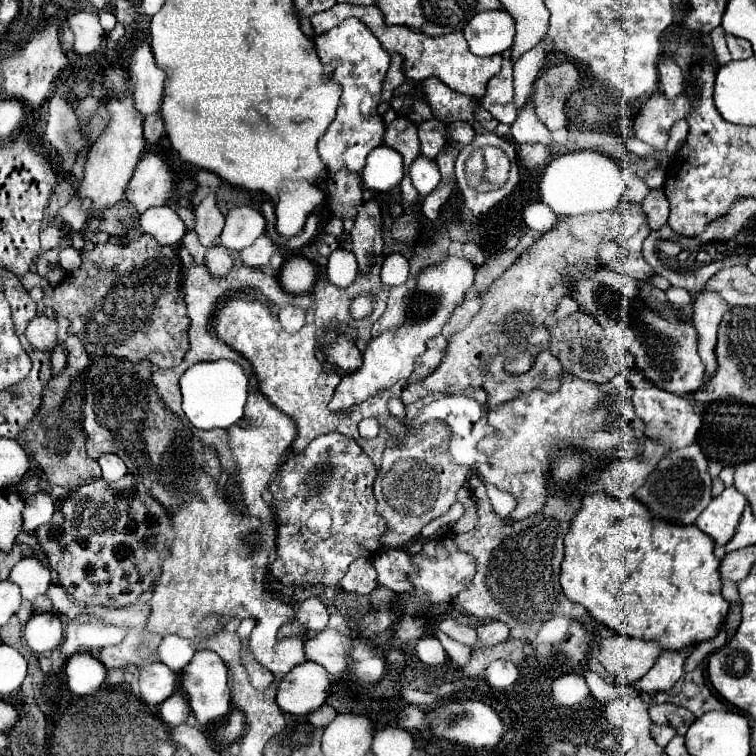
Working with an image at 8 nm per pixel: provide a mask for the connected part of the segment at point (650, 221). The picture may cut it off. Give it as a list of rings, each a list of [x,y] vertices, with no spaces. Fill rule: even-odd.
[[[655,189],[647,195],[643,203],[643,211],[647,215],[647,225],[651,231],[657,231],[665,225],[667,215],[669,215],[669,203],[667,203],[663,189]]]

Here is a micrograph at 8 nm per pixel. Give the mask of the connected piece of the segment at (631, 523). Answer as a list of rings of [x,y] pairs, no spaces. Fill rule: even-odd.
[[[597,492],[595,495],[583,497],[583,505],[581,505],[579,513],[573,517],[571,529],[565,535],[565,559],[563,559],[563,565],[561,565],[561,579],[559,581],[561,581],[563,593],[567,595],[569,601],[583,605],[595,621],[607,625],[615,633],[629,635],[633,639],[643,639],[643,641],[657,641],[663,651],[679,651],[679,649],[685,649],[685,647],[699,645],[707,639],[713,639],[721,631],[721,627],[725,625],[725,619],[727,619],[729,603],[721,595],[721,575],[719,575],[719,563],[721,561],[715,557],[713,547],[715,547],[713,539],[709,539],[709,535],[705,535],[695,525],[667,525],[659,519],[653,519],[649,515],[649,511],[645,511],[645,505],[639,503],[633,497],[613,499],[613,497],[607,497],[603,492]]]

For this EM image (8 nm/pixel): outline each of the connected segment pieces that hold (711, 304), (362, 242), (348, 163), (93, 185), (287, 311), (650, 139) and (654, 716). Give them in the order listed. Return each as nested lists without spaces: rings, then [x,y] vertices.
[[[709,293],[699,295],[695,301],[695,315],[693,315],[693,327],[697,329],[701,341],[699,341],[699,355],[705,363],[705,379],[711,377],[715,363],[715,341],[717,341],[717,327],[721,317],[727,313],[727,305],[721,297]]]
[[[365,201],[357,209],[357,219],[351,229],[351,253],[357,257],[359,273],[369,273],[375,257],[383,251],[381,239],[381,213],[377,201]]]
[[[345,19],[339,27],[319,35],[315,47],[321,63],[337,63],[331,79],[339,83],[343,91],[341,103],[337,107],[337,117],[319,141],[319,155],[329,173],[337,173],[343,167],[351,173],[357,173],[365,167],[367,155],[383,141],[385,123],[377,107],[381,103],[381,89],[385,73],[389,69],[389,53],[381,49],[381,43],[359,19]]]
[[[125,93],[121,99],[111,97],[107,101],[107,109],[111,115],[111,121],[107,129],[101,133],[101,137],[95,141],[93,151],[87,157],[85,171],[83,171],[83,181],[79,183],[77,189],[77,199],[91,199],[91,209],[89,217],[101,219],[103,211],[113,207],[117,201],[123,199],[123,189],[129,183],[129,177],[135,171],[137,161],[141,159],[145,139],[143,139],[143,117],[133,105],[133,93]]]
[[[281,307],[279,309],[279,319],[283,323],[283,329],[289,333],[297,333],[305,325],[305,311],[299,307]]]
[[[681,93],[675,103],[669,103],[665,95],[651,97],[641,113],[635,117],[635,135],[643,143],[649,143],[657,151],[667,149],[669,129],[675,121],[685,119],[689,111],[689,101]]]
[[[651,705],[649,707],[649,715],[651,721],[655,725],[669,725],[677,731],[677,735],[685,735],[689,725],[693,723],[693,715],[677,705]]]

